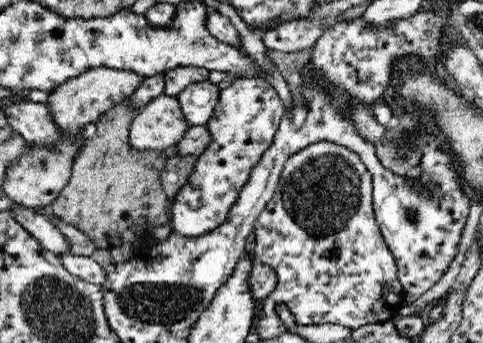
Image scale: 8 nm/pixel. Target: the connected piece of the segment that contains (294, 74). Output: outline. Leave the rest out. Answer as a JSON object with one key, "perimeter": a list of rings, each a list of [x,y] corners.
{"perimeter":[[[312,46],[302,51],[292,53],[284,53],[284,51],[276,51],[266,47],[266,54],[272,60],[282,78],[288,84],[288,88],[292,93],[292,101],[300,101],[300,71],[304,67],[304,61],[308,61],[308,53],[312,53]]]}

